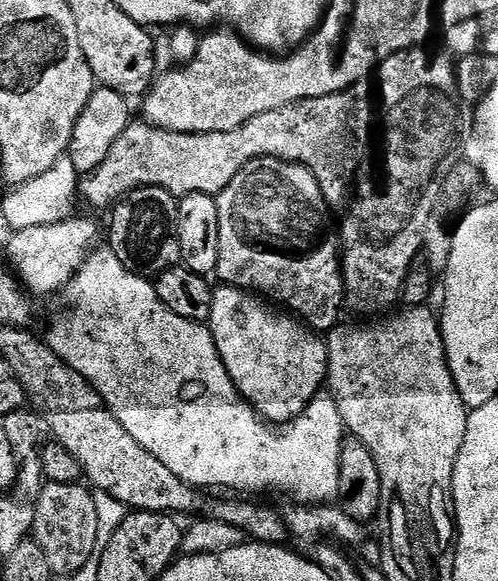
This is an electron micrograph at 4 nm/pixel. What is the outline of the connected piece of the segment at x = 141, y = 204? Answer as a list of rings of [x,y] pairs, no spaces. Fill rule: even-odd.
[[[139,186],[113,203],[110,212],[108,249],[120,264],[124,264],[124,268],[128,268],[128,272],[154,280],[170,269],[178,245],[178,198],[175,195],[159,186]]]

